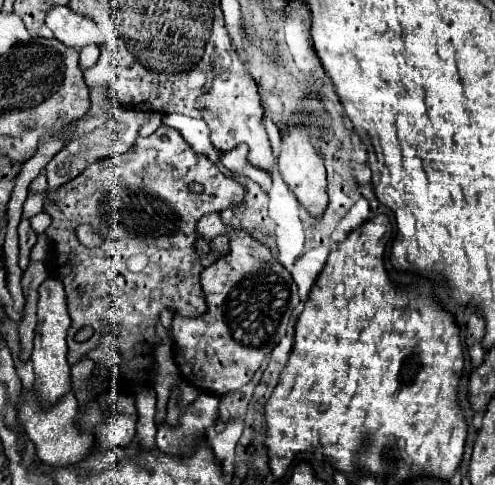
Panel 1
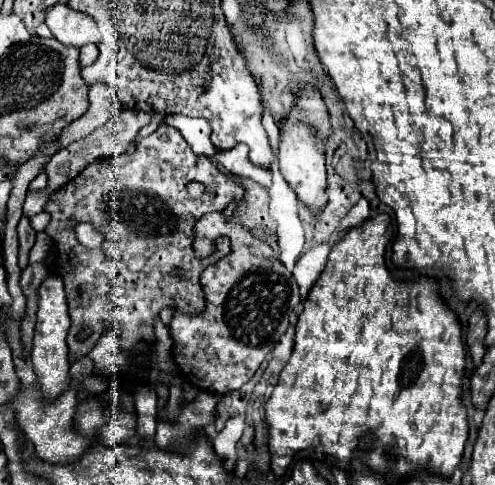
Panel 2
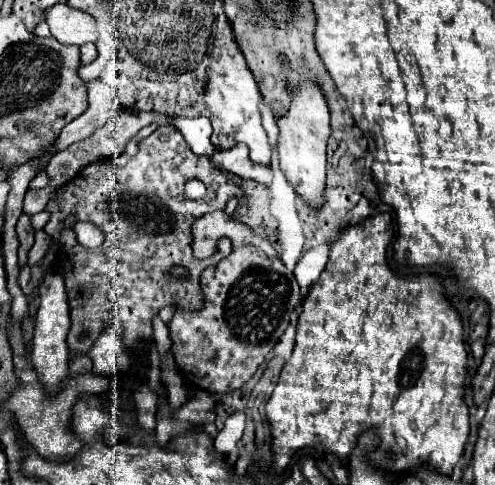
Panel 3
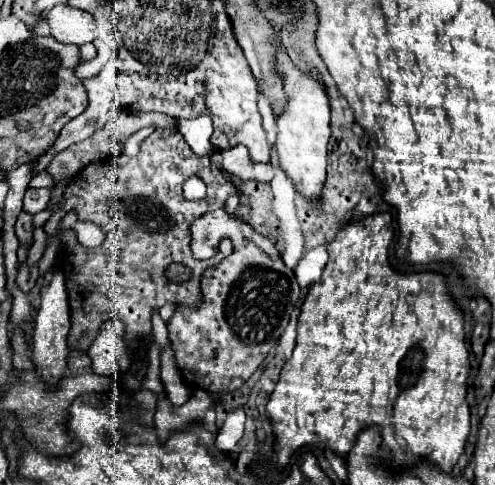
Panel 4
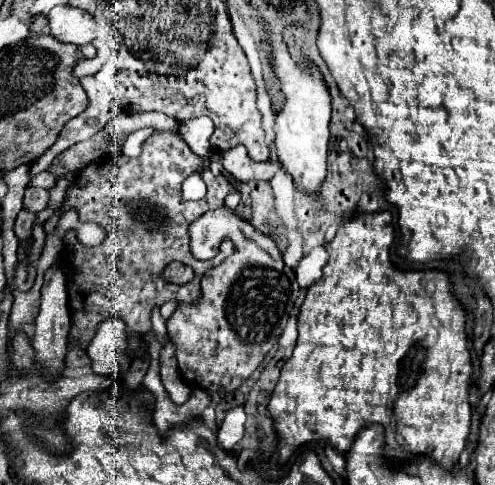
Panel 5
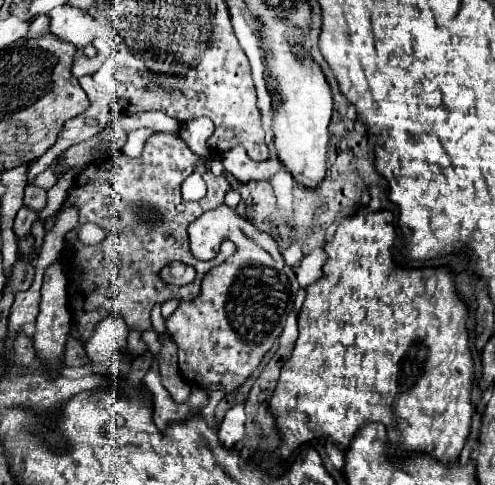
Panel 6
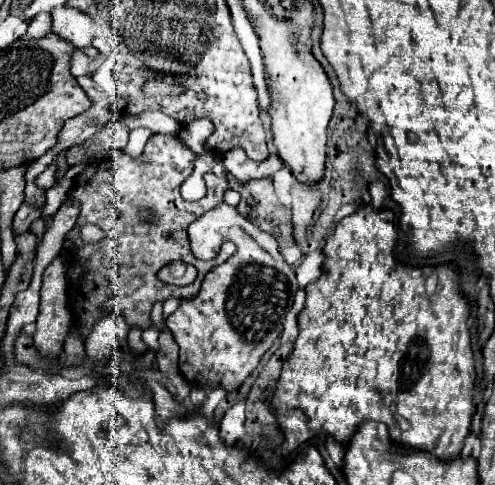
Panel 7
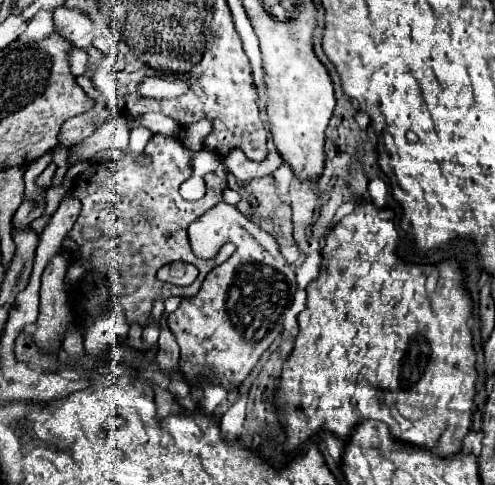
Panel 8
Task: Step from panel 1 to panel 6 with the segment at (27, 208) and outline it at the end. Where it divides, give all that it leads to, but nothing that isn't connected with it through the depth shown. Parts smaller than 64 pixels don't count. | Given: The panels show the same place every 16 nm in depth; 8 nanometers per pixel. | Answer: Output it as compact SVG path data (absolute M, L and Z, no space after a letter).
M26 186L26 196L24 196L24 206L40 212L46 206L48 194L44 188L36 188L36 186Z

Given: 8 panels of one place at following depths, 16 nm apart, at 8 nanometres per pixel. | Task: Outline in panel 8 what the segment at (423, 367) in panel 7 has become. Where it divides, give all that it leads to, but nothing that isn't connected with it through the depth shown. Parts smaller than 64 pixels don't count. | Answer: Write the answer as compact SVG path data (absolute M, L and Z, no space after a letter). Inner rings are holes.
M370 202L356 204L354 212L344 216L334 226L334 230L328 234L324 248L322 248L324 260L322 260L320 276L318 276L318 280L314 280L306 286L306 294L308 294L306 310L302 310L298 314L300 334L294 342L294 350L292 350L290 358L284 362L282 376L280 376L280 382L276 388L274 406L278 408L280 424L284 426L284 432L286 432L284 452L294 450L300 442L304 442L320 432L330 432L338 440L346 442L350 438L350 434L354 432L352 428L356 428L362 420L386 422L390 428L390 434L396 442L404 442L414 448L426 448L436 456L454 456L462 450L462 440L470 430L470 420L472 420L472 412L474 412L472 410L474 408L474 384L476 384L476 376L478 376L476 366L474 366L476 356L474 356L474 348L472 348L472 334L466 324L468 318L472 316L472 300L466 294L466 290L462 288L462 270L456 260L446 260L436 266L408 264L396 256L396 246L398 246L398 230L394 224L394 212L384 210L384 208L374 208ZM430 272L434 274L434 280L428 278ZM372 388L378 392L384 392L384 396L380 398L378 392L372 392Z

